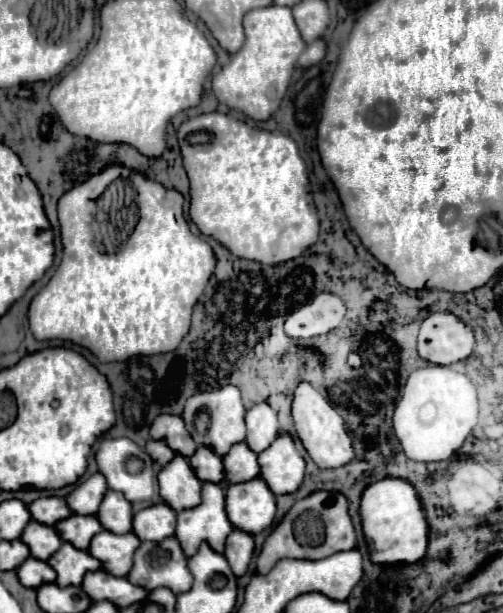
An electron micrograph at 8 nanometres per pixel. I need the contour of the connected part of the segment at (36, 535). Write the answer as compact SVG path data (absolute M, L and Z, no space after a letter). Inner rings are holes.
M33 520L25 526L21 540L29 546L31 556L37 560L47 560L61 548L61 538L57 538L57 532L51 526Z

